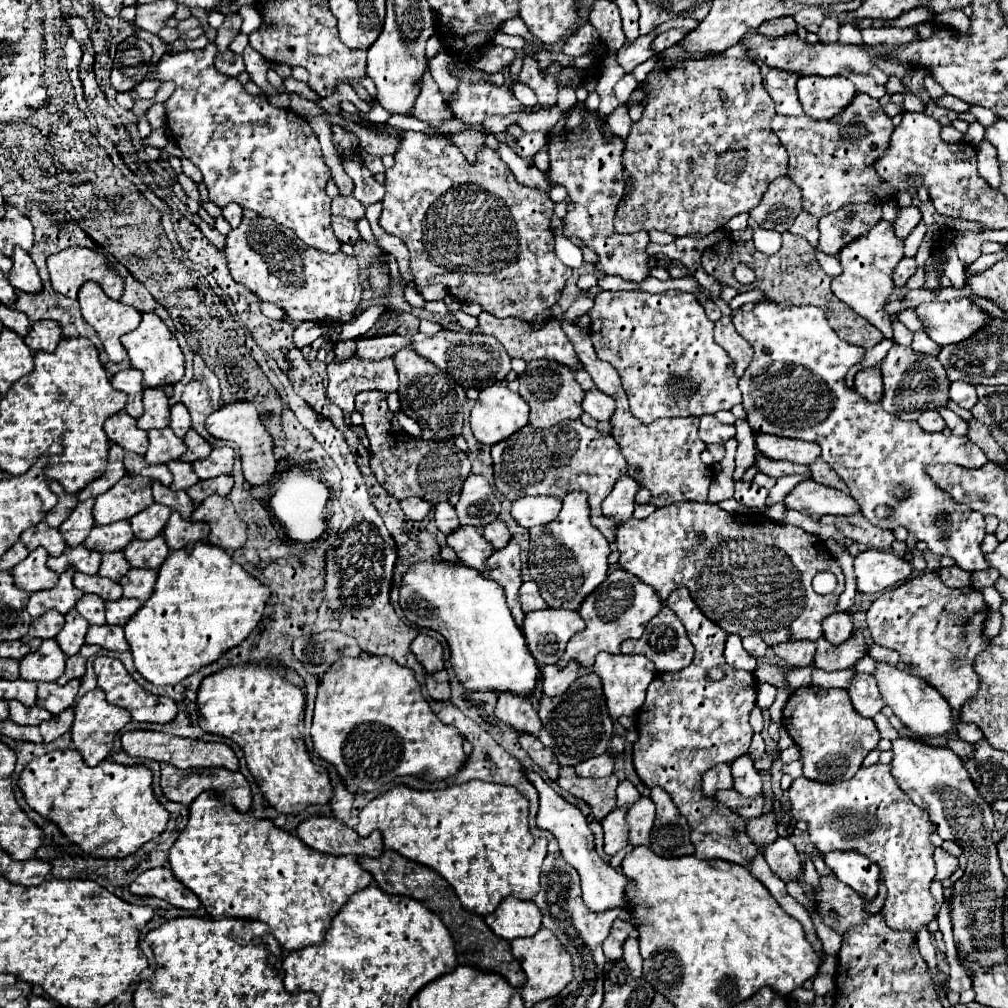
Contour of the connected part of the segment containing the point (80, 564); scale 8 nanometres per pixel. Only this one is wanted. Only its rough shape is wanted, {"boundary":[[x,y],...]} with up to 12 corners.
{"boundary":[[86,546],[66,548],[58,558],[50,556],[48,566],[62,574],[74,566],[84,574],[98,574],[102,554]]}

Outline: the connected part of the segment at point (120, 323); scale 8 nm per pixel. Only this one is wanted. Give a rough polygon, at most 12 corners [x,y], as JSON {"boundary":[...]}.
{"boundary":[[96,282],[78,292],[82,318],[112,362],[126,360],[120,336],[140,312],[110,300]]}

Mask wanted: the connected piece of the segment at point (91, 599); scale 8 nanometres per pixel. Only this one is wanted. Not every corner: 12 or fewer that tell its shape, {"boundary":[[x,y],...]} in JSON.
{"boundary":[[98,596],[78,600],[76,610],[88,624],[106,624],[104,600]]}

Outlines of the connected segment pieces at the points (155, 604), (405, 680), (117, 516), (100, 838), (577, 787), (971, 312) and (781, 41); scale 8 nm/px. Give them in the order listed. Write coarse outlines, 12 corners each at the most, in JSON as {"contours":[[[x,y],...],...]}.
{"contours":[[[226,550],[172,552],[124,628],[182,682],[246,640],[268,586]],[[388,656],[336,660],[312,740],[358,792],[428,782],[464,738]],[[126,474],[96,498],[96,524],[130,520],[152,498],[152,480]],[[54,750],[22,770],[28,806],[94,858],[168,824],[146,766]],[[560,768],[558,786],[584,800],[596,820],[616,806],[618,778],[578,778]],[[970,298],[916,308],[928,336],[958,344],[988,324]],[[752,32],[746,56],[772,68],[836,76],[868,74],[868,50],[808,44],[796,34],[770,40]]]}

